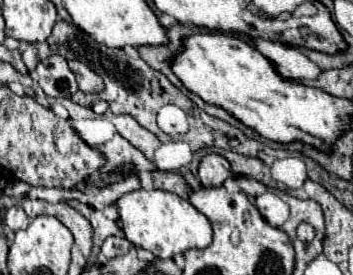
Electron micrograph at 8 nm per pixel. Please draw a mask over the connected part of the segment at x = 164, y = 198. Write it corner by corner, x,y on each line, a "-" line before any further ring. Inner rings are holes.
139,189
121,195
117,201
119,221
123,223
125,239
131,241
135,247
143,247
151,251
159,259
169,259
175,253
185,253
191,247
207,247
211,243
211,225
205,215
201,215
187,199
163,191
163,189

